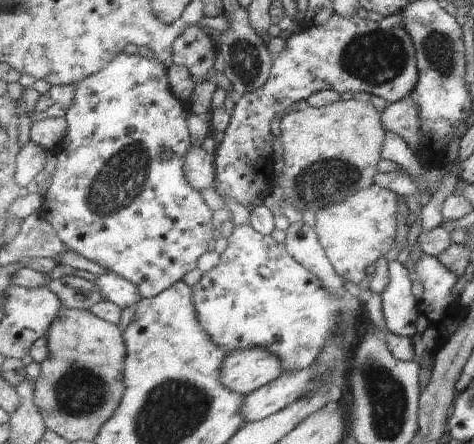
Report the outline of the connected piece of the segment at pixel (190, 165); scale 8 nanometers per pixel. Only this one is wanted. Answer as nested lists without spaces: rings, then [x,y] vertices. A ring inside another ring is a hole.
[[[193,147],[193,152],[186,161],[186,177],[199,192],[206,189],[217,190],[214,159],[215,156],[202,147]]]

